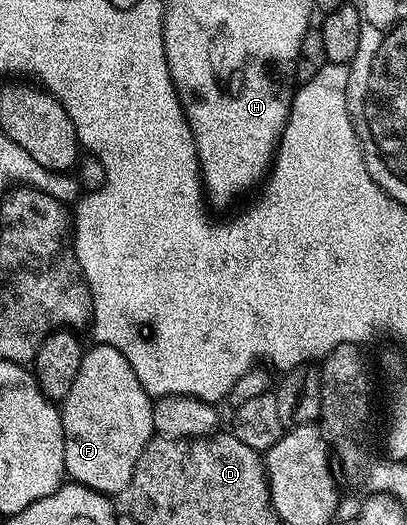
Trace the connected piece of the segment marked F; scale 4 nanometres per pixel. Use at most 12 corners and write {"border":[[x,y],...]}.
{"border":[[107,344],[60,401],[73,483],[125,493],[154,400]]}

